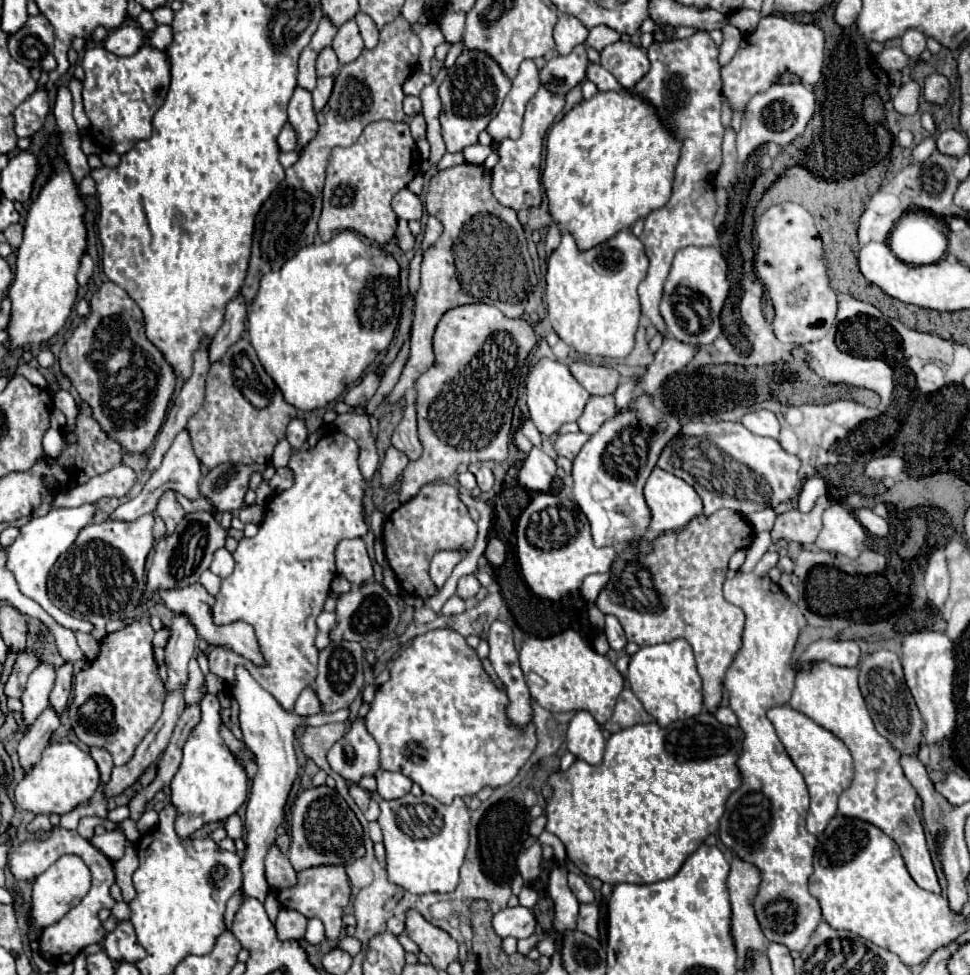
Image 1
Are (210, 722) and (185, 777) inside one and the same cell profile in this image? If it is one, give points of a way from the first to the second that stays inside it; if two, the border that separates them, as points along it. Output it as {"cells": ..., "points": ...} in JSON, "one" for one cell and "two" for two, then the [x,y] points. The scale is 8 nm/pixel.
{"cells":"one","points":[[188,773]]}

